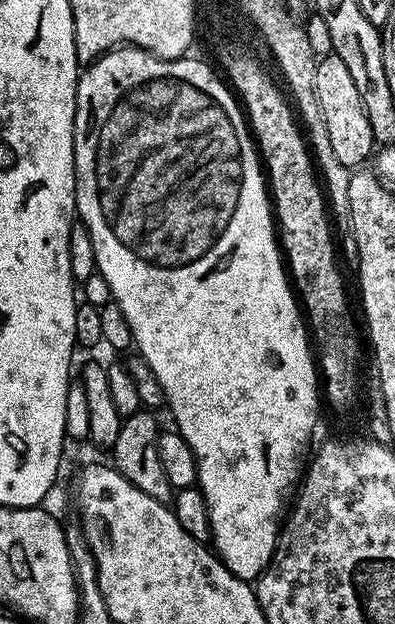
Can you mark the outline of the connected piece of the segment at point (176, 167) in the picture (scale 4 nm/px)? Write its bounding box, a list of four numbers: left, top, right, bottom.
[75,47,321,583]

